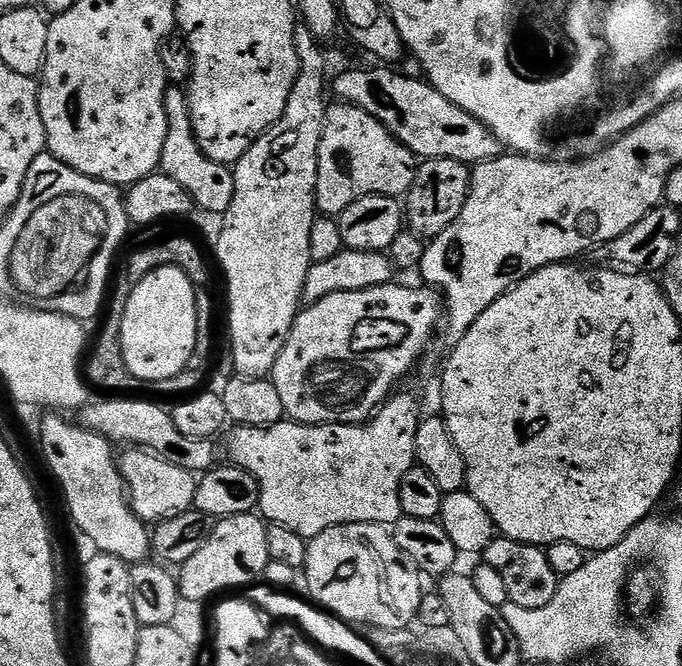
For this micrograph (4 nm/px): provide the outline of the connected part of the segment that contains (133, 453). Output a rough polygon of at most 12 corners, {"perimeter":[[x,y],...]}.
{"perimeter":[[139,446],[119,457],[145,522],[189,511],[197,477]]}

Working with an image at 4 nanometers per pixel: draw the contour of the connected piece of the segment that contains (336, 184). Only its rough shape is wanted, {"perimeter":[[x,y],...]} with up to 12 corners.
{"perimeter":[[332,102],[316,211],[407,197],[418,157],[378,118]]}

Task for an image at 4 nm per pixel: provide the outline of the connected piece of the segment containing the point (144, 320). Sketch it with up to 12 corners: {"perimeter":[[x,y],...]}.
{"perimeter":[[166,266],[131,285],[126,369],[172,380],[196,349],[197,285]]}

